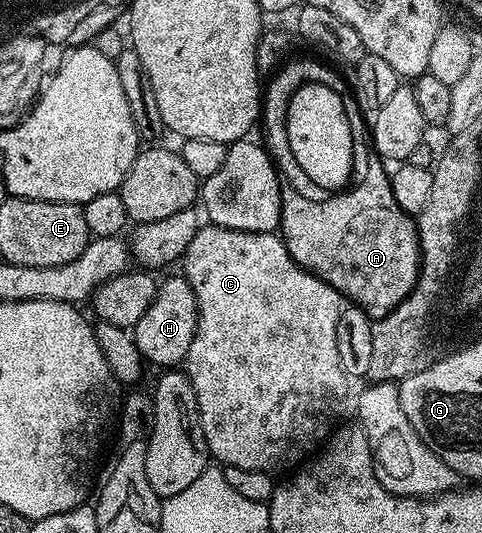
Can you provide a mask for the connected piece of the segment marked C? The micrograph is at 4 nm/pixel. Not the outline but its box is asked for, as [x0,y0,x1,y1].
[181,225,349,473]

